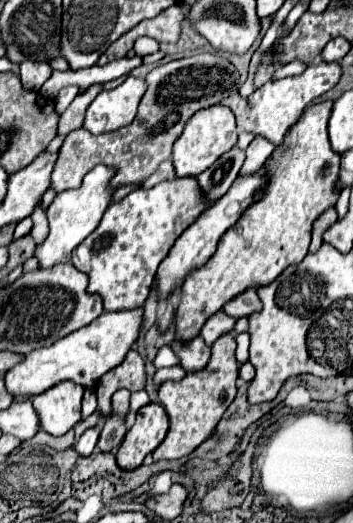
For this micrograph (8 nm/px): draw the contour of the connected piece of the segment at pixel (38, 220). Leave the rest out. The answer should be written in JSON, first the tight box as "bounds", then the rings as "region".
{"bounds":[30,204,49,245],"region":[[[42,204],[34,210],[34,216],[30,216],[30,218],[34,220],[34,228],[32,228],[30,234],[32,234],[36,245],[42,244],[44,238],[46,238],[49,233],[49,224],[46,214],[44,214],[44,210],[42,210]]]}

